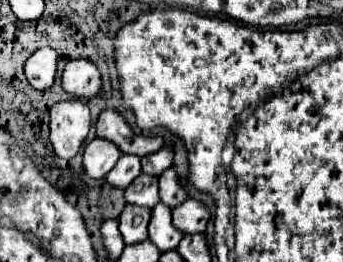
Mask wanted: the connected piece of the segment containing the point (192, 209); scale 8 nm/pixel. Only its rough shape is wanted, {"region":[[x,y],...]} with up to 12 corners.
{"region":[[187,198],[173,208],[173,224],[185,234],[205,232],[209,210]]}

